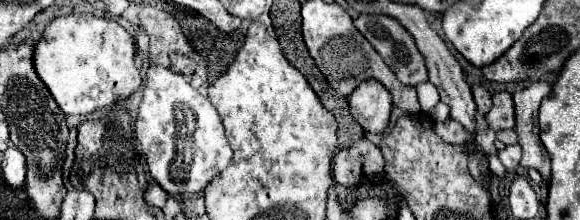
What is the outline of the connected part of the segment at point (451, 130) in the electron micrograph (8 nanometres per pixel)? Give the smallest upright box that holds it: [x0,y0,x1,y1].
[435,120,469,144]

